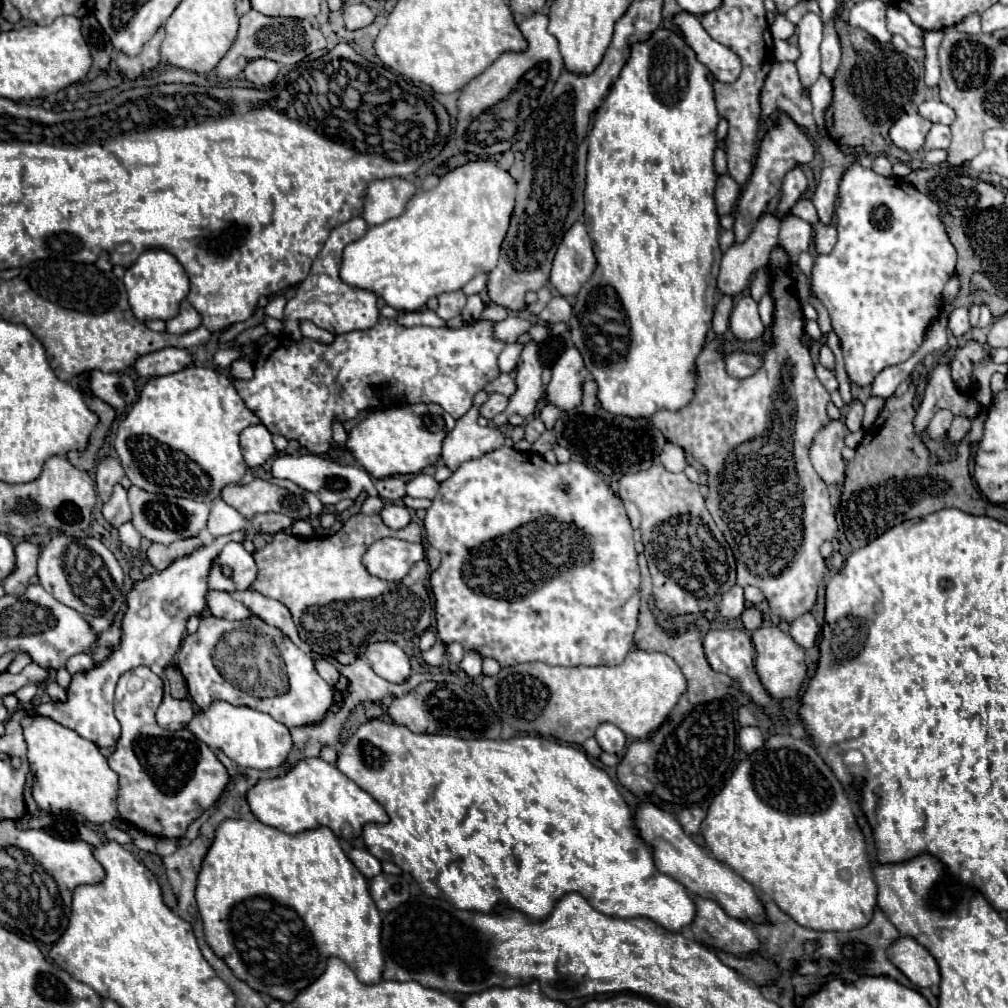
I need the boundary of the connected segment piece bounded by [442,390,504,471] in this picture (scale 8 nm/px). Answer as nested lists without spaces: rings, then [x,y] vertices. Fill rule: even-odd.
[[[481,390],[474,396],[472,409],[456,421],[456,427],[448,433],[442,443],[442,459],[448,469],[456,471],[460,463],[478,459],[504,445],[504,435],[494,427],[480,427],[476,423],[479,406],[488,399],[488,393]]]

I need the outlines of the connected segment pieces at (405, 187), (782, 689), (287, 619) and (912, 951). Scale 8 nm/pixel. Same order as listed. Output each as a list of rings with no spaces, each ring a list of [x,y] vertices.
[[[402,177],[370,181],[362,205],[364,221],[372,227],[398,217],[414,193],[416,187]]]
[[[764,625],[756,629],[752,635],[752,643],[756,647],[756,671],[760,675],[762,685],[768,689],[768,693],[776,699],[796,697],[808,673],[808,667],[804,661],[804,649],[796,645],[796,641],[792,641],[790,635],[786,635],[784,631],[772,625]]]
[[[234,591],[232,597],[240,603],[244,603],[256,617],[260,617],[262,621],[266,621],[268,625],[276,625],[276,629],[280,629],[286,637],[290,637],[298,647],[302,647],[304,651],[308,651],[308,645],[300,641],[296,625],[292,621],[292,615],[288,611],[286,605],[282,605],[276,599],[268,599],[256,591]]]
[[[898,937],[888,947],[888,959],[916,987],[932,987],[940,983],[940,969],[936,965],[936,959],[912,937]]]

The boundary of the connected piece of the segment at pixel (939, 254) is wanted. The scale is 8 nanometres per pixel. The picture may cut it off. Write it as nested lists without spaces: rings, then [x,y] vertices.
[[[854,163],[842,177],[842,183],[840,183],[840,193],[838,193],[838,209],[836,209],[836,219],[838,219],[838,243],[836,247],[832,249],[832,253],[826,253],[826,255],[818,255],[816,261],[814,261],[814,267],[812,267],[812,291],[816,293],[816,297],[826,305],[828,313],[830,313],[830,319],[832,319],[832,329],[834,333],[840,337],[840,343],[842,343],[842,353],[844,353],[844,363],[846,363],[846,373],[850,377],[850,381],[858,387],[866,387],[874,381],[874,377],[890,367],[890,365],[898,365],[898,363],[904,363],[906,359],[912,357],[912,353],[920,347],[922,339],[924,339],[924,333],[926,329],[930,327],[930,323],[940,315],[942,311],[942,289],[944,285],[948,283],[948,279],[954,275],[956,271],[956,259],[958,259],[958,253],[954,249],[954,245],[950,243],[948,239],[948,233],[944,231],[944,225],[940,221],[940,207],[924,193],[920,193],[916,187],[906,187],[906,183],[902,179],[888,179],[888,177],[882,177],[878,173],[874,173],[872,169],[866,169],[862,167],[860,163]]]

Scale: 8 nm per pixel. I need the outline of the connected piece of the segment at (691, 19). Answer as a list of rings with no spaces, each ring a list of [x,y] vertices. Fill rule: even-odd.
[[[678,13],[674,17],[674,25],[684,35],[686,43],[696,51],[700,63],[704,63],[716,81],[732,83],[740,75],[740,59],[728,47],[716,43],[706,29],[700,25],[698,17],[690,13]]]

